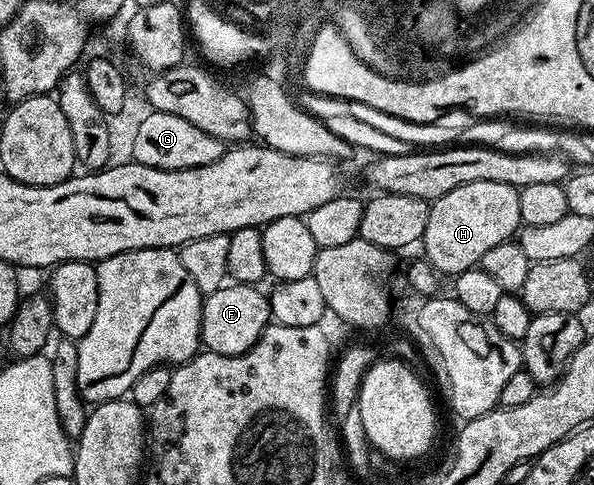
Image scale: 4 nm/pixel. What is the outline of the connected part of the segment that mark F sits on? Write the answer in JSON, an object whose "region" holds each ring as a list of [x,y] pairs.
{"region":[[[231,282],[203,298],[200,343],[205,350],[221,355],[239,355],[256,345],[264,329],[272,322],[267,292],[258,290],[262,289],[248,283]]]}

